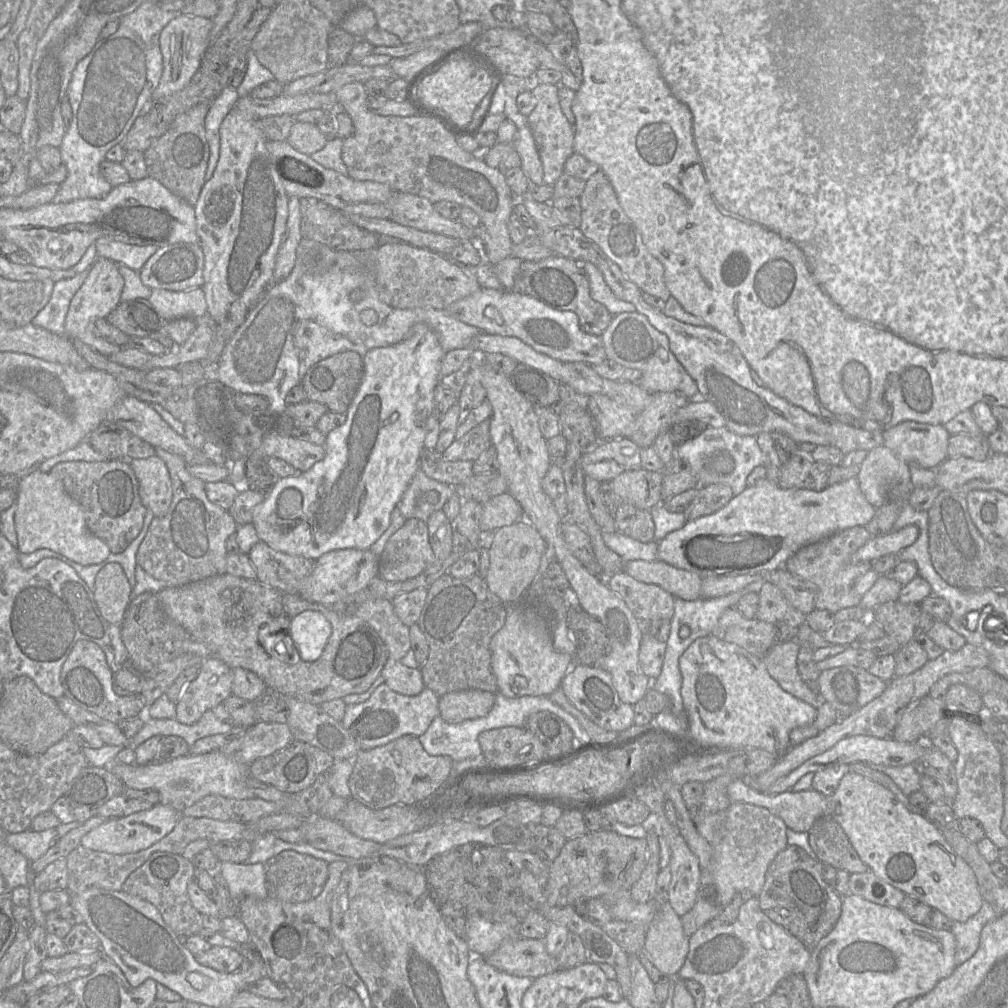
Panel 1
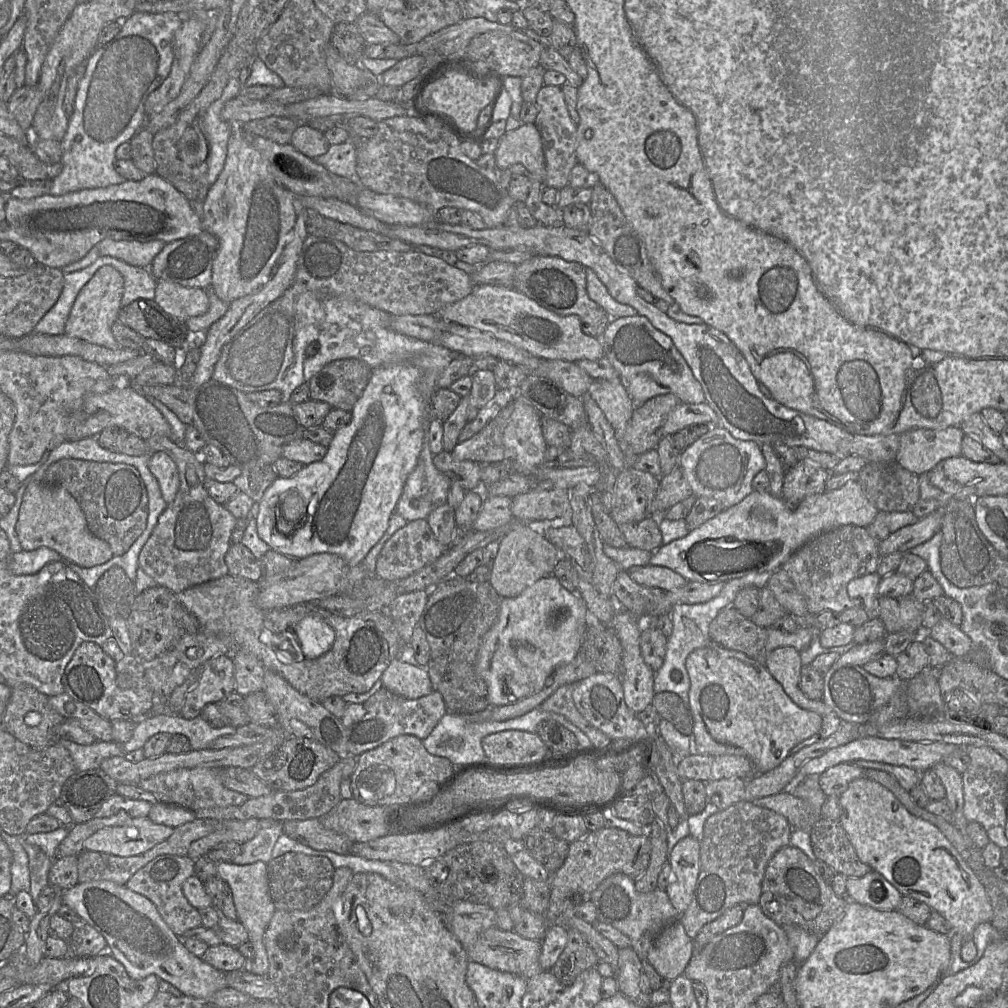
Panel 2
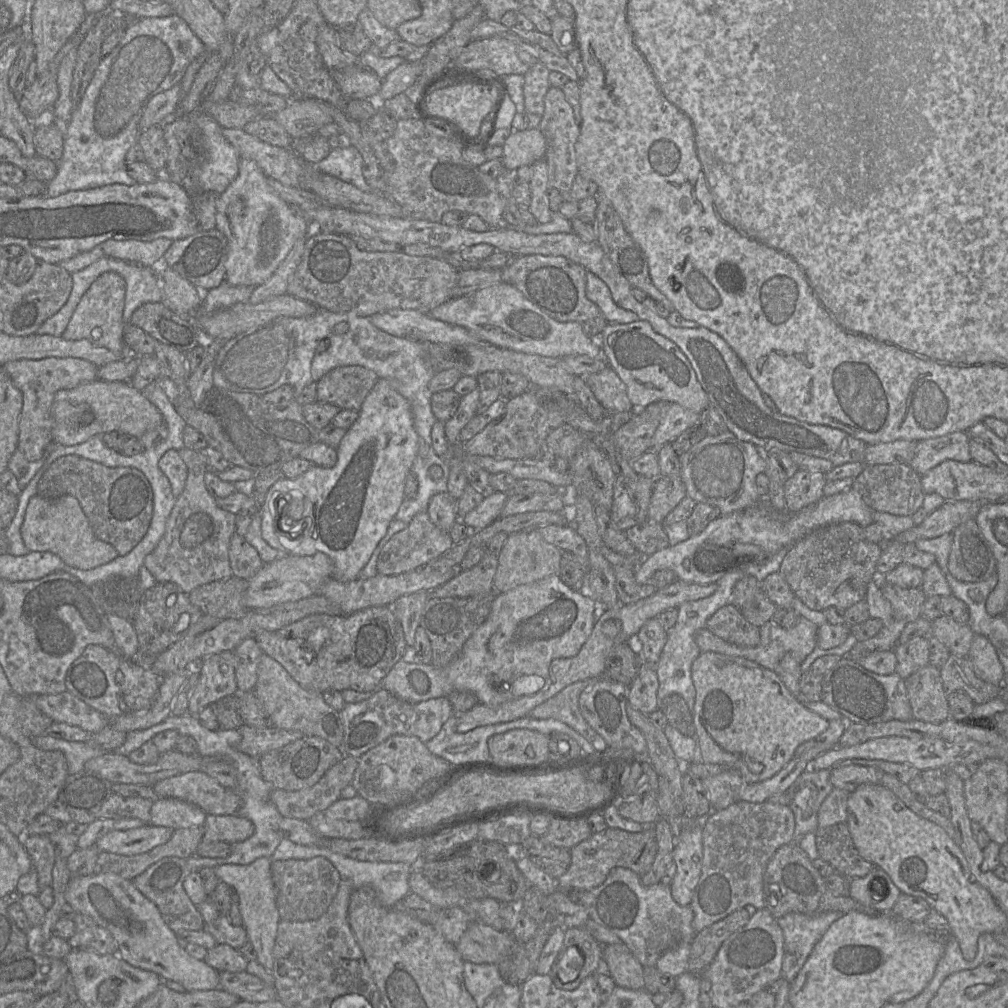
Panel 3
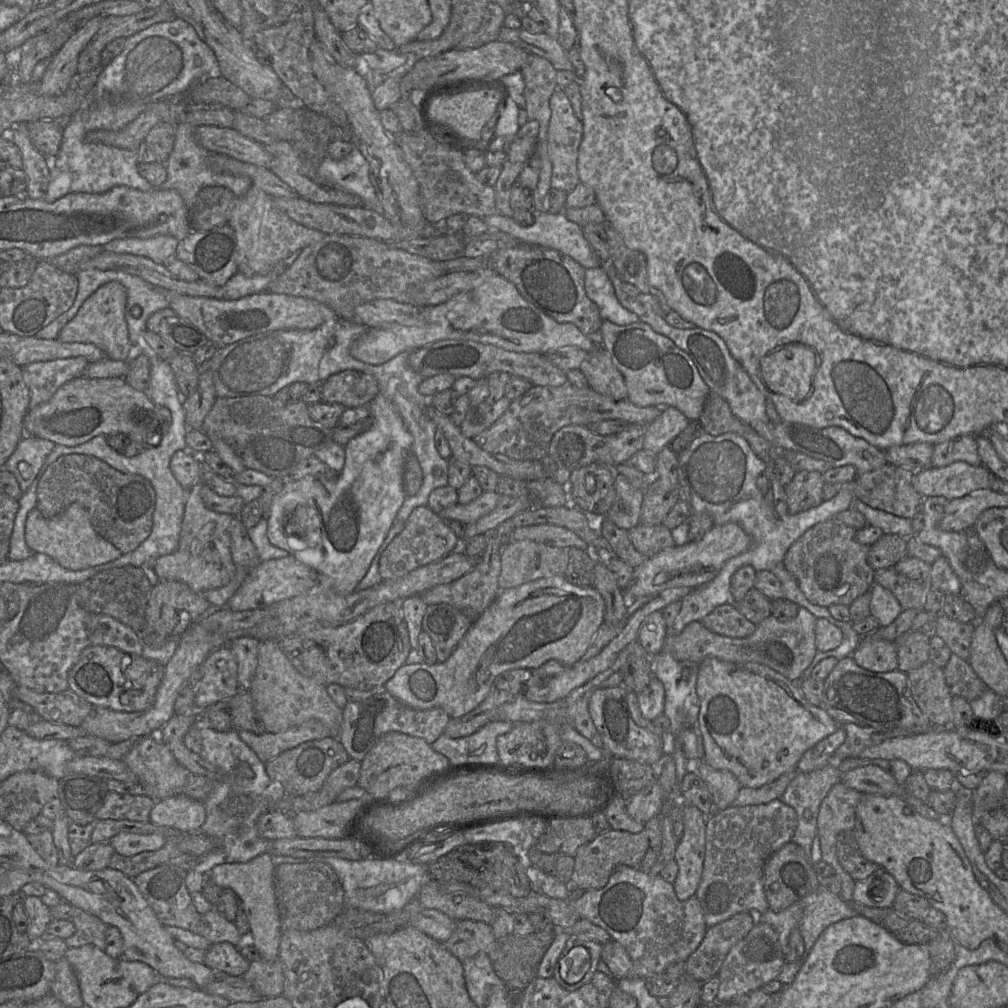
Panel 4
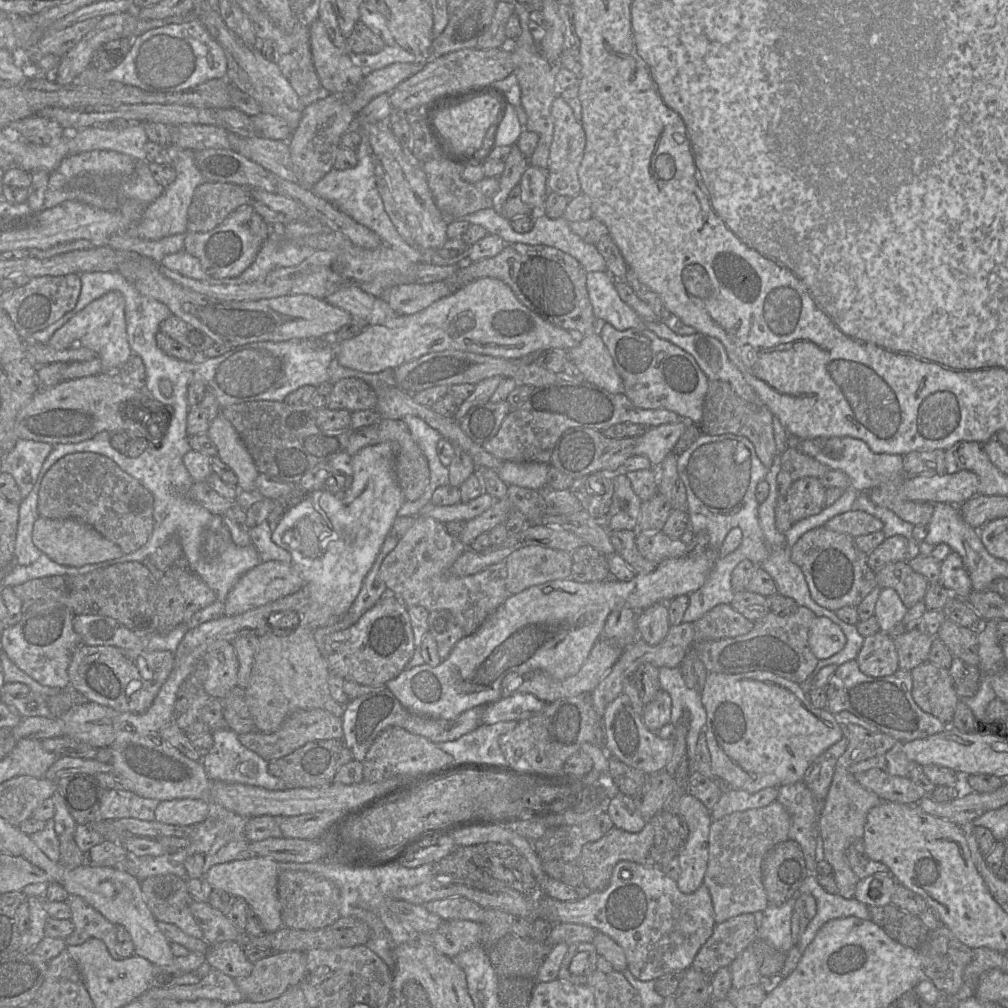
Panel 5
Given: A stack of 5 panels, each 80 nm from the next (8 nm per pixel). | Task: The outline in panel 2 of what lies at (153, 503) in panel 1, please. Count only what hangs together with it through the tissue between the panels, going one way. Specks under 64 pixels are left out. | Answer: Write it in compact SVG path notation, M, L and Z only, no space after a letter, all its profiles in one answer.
M163 451L151 455L148 467L157 479L161 495L169 505L175 499L180 485L179 474L175 462Z

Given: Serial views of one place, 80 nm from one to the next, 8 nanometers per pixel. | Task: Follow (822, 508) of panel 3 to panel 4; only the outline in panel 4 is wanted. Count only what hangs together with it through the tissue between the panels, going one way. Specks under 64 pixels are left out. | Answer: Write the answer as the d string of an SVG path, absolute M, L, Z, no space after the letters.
M730 522L714 525L697 542L689 541L681 546L675 545L648 557L634 569L632 578L623 591L629 601L672 587L697 588L710 582L729 559L745 552L751 545L750 536L739 524Z

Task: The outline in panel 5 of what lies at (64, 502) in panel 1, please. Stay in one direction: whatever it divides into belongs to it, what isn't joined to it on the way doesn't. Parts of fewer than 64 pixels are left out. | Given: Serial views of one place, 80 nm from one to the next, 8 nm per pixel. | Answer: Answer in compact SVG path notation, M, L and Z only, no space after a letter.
M39 516L33 525L33 544L54 562L68 567L81 567L120 558L124 555L119 546L104 538L93 527L75 519L48 519Z

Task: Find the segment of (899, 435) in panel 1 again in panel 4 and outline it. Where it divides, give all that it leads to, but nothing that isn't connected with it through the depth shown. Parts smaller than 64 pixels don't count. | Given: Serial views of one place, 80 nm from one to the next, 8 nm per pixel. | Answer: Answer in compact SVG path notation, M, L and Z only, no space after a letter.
M960 435L948 441L934 444L931 465L940 468L954 462L982 465L977 450L976 435Z

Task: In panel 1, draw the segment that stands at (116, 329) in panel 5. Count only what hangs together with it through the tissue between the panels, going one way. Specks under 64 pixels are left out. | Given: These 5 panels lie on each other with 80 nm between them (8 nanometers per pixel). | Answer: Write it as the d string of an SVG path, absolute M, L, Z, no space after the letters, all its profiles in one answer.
M97 258L89 270L89 274L82 286L73 296L65 320L65 336L79 339L89 345L95 352L110 357L122 350L119 345L97 337L92 331L92 323L97 319L105 319L121 302L124 279L118 270L117 263L106 258Z

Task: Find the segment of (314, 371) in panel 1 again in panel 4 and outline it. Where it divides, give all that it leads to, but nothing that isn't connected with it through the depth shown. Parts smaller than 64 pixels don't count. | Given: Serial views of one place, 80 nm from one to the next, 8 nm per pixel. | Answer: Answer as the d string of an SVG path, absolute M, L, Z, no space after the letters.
M344 370L323 381L322 403L339 403L345 408L368 404L380 393L377 380L357 370Z

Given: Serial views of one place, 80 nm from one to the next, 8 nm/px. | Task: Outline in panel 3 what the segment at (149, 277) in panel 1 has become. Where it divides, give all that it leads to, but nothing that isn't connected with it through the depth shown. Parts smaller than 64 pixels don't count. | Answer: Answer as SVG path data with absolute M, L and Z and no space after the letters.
M213 228L200 230L187 238L173 241L163 255L163 262L201 291L207 291L224 282L227 254L226 237L219 230Z

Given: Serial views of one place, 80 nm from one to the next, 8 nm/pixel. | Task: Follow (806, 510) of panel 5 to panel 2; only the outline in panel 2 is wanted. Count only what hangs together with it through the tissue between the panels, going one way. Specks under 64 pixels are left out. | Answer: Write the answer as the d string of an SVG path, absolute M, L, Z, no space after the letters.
M799 461L784 475L782 499L789 507L796 507L808 495L823 492L830 473L818 465Z

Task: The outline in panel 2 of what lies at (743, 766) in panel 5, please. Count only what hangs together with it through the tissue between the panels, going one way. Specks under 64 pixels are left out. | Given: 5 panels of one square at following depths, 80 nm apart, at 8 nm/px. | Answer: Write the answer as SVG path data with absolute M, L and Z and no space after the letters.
M711 641L708 646L691 652L685 666L690 679L689 707L693 716L694 749L697 754L744 756L752 762L755 774L762 774L779 766L795 745L821 729L822 716L799 707L763 664L742 652Z

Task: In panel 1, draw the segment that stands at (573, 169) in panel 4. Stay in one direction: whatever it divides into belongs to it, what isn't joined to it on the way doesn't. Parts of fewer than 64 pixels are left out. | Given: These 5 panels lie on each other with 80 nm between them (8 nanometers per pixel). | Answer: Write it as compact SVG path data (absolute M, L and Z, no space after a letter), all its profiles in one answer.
M538 83L531 91L536 106L527 117L543 165L543 181L547 185L557 182L567 159L574 153L574 130L561 110L558 88L559 85Z

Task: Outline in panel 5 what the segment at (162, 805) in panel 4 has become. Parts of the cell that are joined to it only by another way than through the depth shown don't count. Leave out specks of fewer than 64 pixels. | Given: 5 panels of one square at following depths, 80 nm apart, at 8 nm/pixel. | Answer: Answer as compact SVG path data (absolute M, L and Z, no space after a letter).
M204 799L163 800L155 809L155 821L171 825L193 825L202 823L208 812L208 802Z

